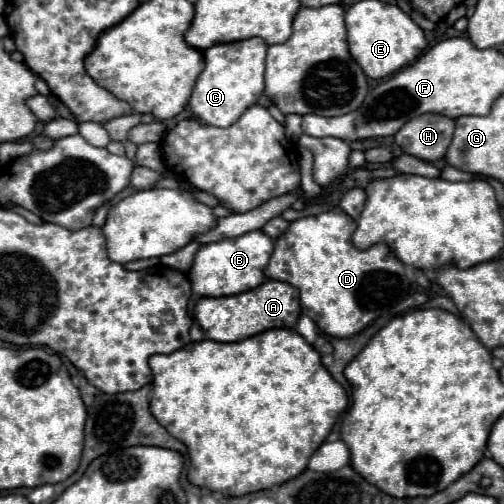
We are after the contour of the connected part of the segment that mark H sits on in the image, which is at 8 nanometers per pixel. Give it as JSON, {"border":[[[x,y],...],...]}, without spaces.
{"border":[[[421,114],[409,120],[397,134],[395,142],[405,154],[435,162],[445,156],[455,130],[455,120],[441,114]]]}

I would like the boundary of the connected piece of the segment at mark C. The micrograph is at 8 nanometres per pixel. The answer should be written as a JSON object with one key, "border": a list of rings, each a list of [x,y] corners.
{"border":[[[247,38],[229,44],[215,44],[207,48],[205,54],[205,70],[199,74],[193,94],[189,98],[189,106],[193,114],[211,126],[231,126],[239,120],[239,116],[253,106],[263,94],[263,74],[265,74],[265,54],[267,44],[263,38]]]}

